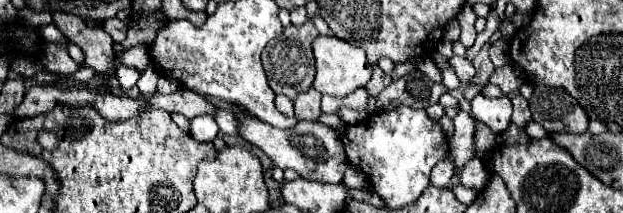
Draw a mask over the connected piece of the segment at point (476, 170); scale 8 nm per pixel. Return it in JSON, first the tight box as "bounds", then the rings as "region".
{"bounds":[459,158,489,192],"region":[[[473,158],[473,160],[467,162],[465,168],[461,170],[459,182],[461,182],[463,186],[467,186],[467,188],[473,188],[473,190],[481,192],[481,190],[487,186],[487,182],[489,182],[489,172],[487,172],[487,168],[483,168],[483,164],[481,164],[477,158]]]}

